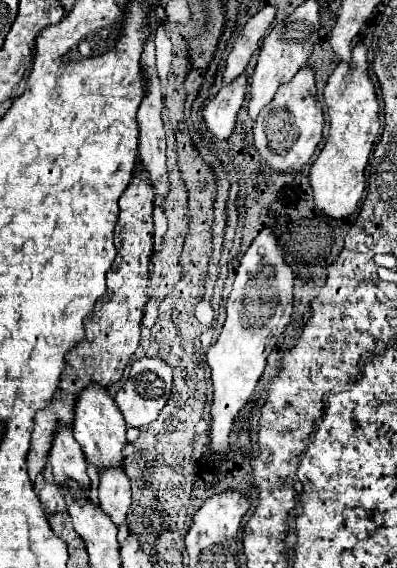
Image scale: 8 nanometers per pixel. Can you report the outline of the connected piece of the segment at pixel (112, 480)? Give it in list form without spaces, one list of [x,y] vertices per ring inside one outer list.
[[[101,469],[99,471],[99,505],[111,517],[115,525],[125,521],[131,505],[131,485],[125,469]]]

